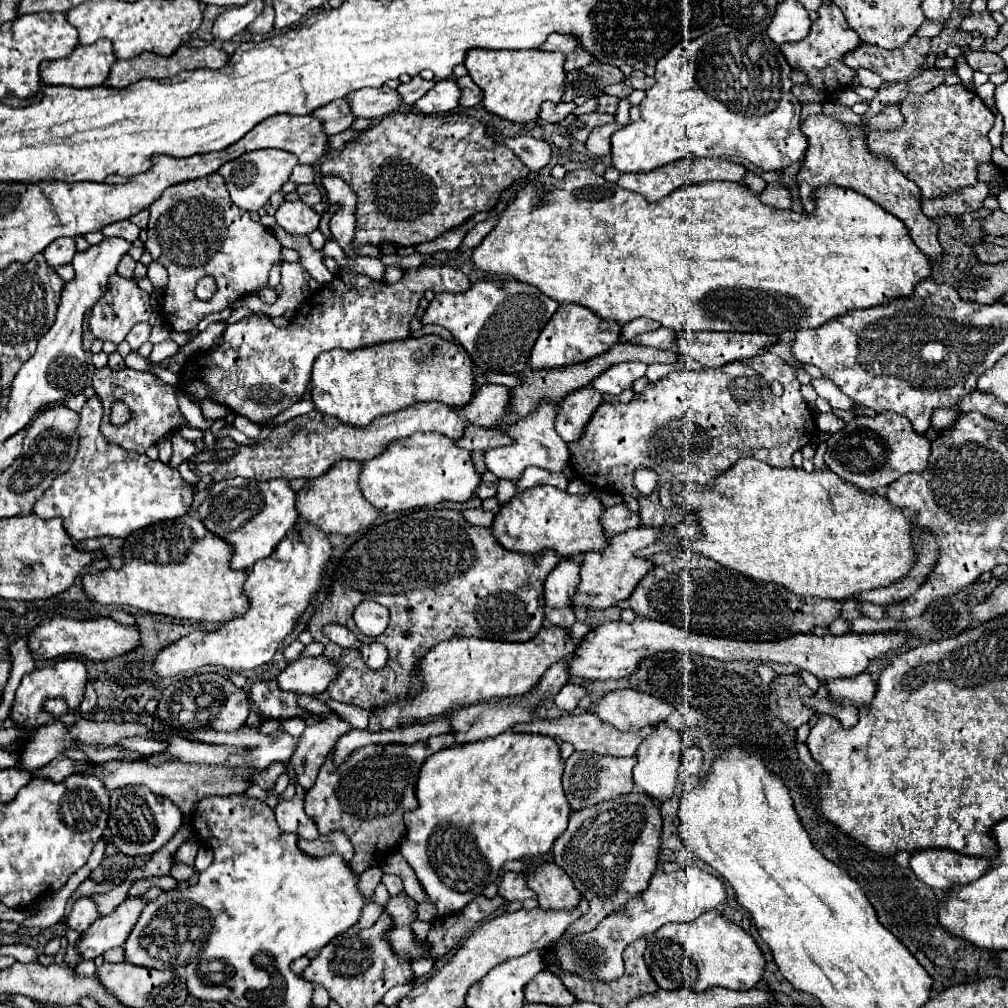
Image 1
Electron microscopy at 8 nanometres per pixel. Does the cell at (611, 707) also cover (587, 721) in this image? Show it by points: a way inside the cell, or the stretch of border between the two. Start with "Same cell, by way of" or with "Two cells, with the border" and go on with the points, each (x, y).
Two cells, with the border (592, 710), (604, 722), (621, 731), (636, 731), (645, 727), (655, 726)

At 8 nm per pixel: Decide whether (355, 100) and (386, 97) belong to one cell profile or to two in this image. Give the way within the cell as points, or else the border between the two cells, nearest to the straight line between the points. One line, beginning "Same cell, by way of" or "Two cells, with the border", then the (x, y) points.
Same cell, by way of (375, 108)

